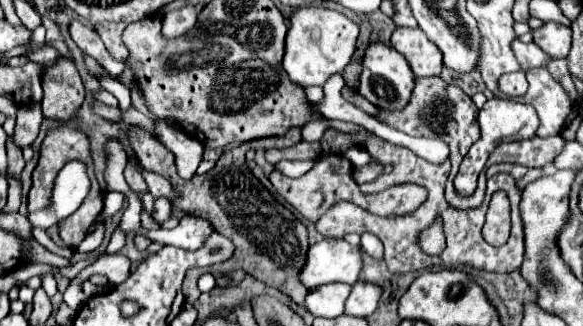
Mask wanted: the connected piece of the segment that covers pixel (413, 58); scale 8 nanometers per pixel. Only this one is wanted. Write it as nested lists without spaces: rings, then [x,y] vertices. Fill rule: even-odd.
[[[398,27],[392,33],[390,39],[392,47],[402,53],[412,67],[412,73],[416,77],[428,77],[428,75],[440,75],[442,71],[442,53],[434,43],[428,41],[422,29],[414,27]]]

